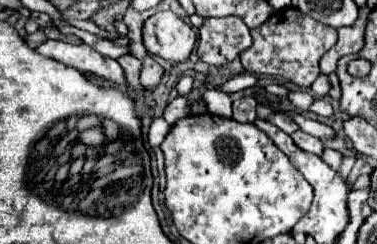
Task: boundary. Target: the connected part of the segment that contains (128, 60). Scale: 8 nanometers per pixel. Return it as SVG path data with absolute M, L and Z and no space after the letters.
M131 54L117 58L117 62L119 62L119 64L121 64L121 68L125 70L125 78L127 78L127 84L129 84L131 88L141 88L141 84L139 84L141 62L139 62L135 56L131 56Z

